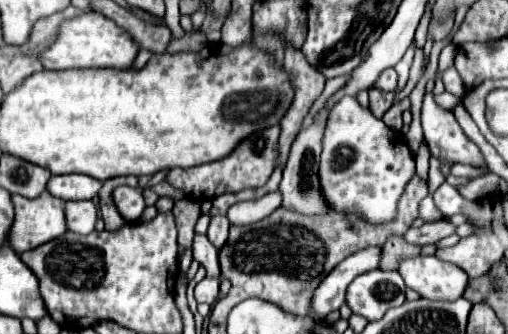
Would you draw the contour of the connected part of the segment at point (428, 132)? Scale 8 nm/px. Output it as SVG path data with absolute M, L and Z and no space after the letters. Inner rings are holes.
M432 96L428 98L422 104L422 128L424 138L430 146L430 154L440 162L470 164L474 168L488 172L480 148L468 136L464 136L464 130L456 122L454 114L450 110L436 106Z

